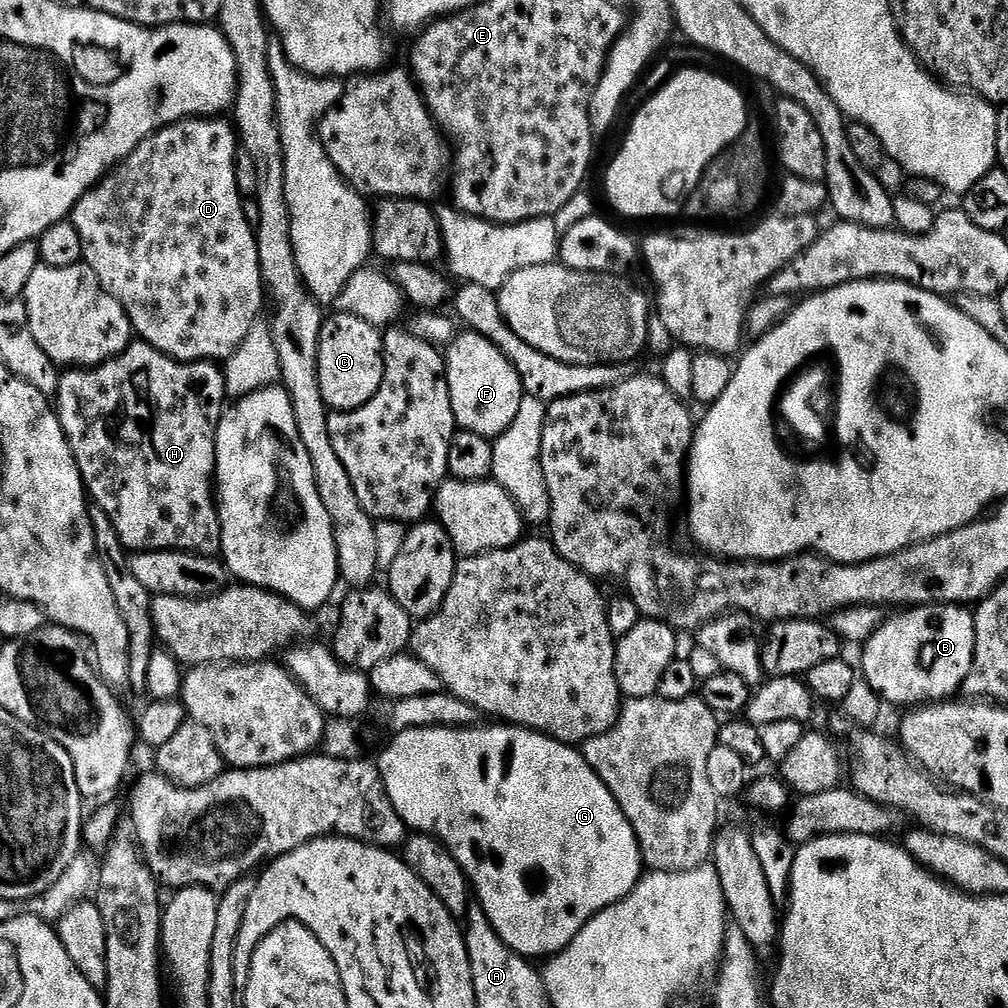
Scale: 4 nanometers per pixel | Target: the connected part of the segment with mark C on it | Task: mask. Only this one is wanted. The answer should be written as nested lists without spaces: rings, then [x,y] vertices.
[[[333,311],[320,328],[318,342],[318,382],[322,386],[322,398],[329,409],[352,412],[360,408],[382,386],[384,348],[381,329],[363,321],[354,314]]]

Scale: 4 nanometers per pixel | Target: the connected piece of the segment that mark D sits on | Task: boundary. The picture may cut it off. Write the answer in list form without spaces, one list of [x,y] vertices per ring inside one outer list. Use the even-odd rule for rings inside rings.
[[[185,118],[177,124],[168,124],[147,136],[126,159],[120,161],[95,186],[88,189],[70,213],[72,224],[78,230],[78,238],[82,238],[83,263],[87,264],[90,270],[94,270],[106,294],[110,294],[110,298],[114,298],[120,303],[122,310],[126,310],[133,333],[143,343],[153,344],[159,352],[173,356],[175,360],[223,361],[244,341],[246,334],[250,334],[252,327],[261,319],[260,307],[266,304],[266,289],[260,273],[256,234],[250,222],[246,222],[246,214],[242,214],[242,197],[238,182],[234,178],[237,151],[236,129],[229,121],[227,124],[224,118]]]

